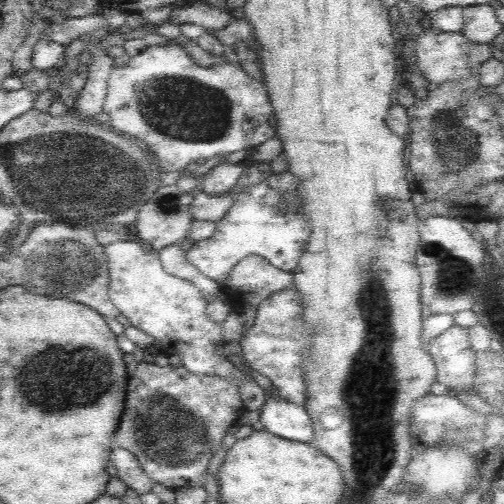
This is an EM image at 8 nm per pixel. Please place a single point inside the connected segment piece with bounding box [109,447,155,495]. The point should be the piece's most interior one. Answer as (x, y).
(130, 471)

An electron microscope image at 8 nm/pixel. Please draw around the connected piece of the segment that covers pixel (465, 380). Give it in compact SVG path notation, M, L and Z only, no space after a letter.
M455 324L428 344L427 351L436 365L435 379L429 393L453 395L456 391L470 389L475 375L476 351L471 349L467 328Z

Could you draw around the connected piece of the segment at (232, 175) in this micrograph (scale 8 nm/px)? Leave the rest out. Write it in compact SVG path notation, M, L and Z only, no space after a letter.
M243 162L218 164L204 178L201 178L199 191L210 196L222 196L222 194L230 192L238 184L242 168Z

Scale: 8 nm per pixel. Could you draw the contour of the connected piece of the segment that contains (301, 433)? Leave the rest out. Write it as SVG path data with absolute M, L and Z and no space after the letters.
M281 398L267 399L256 426L296 442L311 442L314 438L313 424L305 406Z

